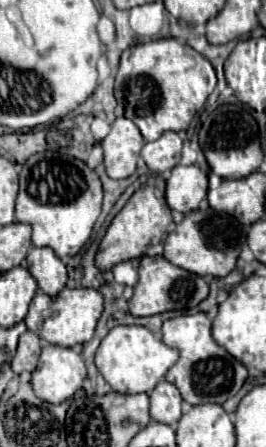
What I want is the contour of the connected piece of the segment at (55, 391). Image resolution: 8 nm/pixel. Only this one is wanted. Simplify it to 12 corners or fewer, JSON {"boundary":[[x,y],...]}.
{"boundary":[[44,345],[32,373],[48,403],[70,399],[86,379],[80,353]]}

